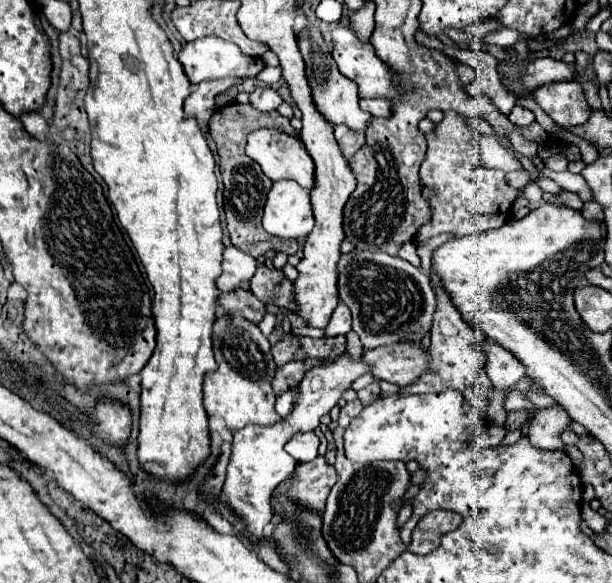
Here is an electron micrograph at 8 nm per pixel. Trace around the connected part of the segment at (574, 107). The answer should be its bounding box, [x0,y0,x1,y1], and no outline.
[533,80,589,126]

